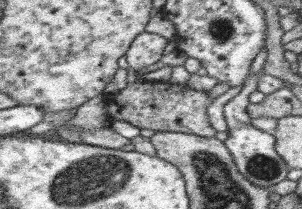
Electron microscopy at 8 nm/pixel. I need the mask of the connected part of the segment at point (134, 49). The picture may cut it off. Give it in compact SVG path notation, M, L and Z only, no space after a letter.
M145 31L133 39L124 58L128 65L137 71L151 67L163 56L163 49L167 47L168 41L162 35Z

